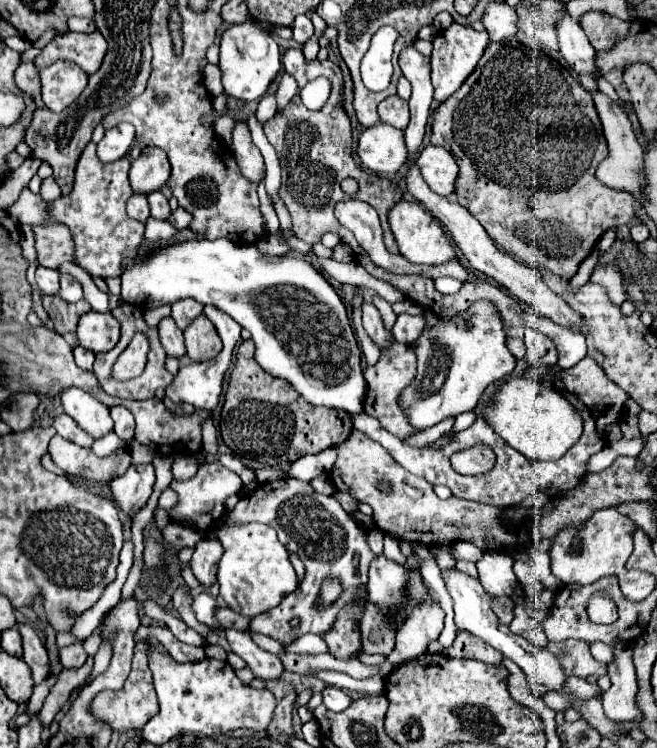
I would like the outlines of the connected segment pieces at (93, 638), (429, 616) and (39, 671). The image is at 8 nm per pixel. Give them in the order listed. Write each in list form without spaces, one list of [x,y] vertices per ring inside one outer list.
[[[104,620],[101,621],[100,625],[93,631],[93,634],[91,634],[83,643],[88,656],[94,656],[101,645],[101,626],[103,626],[103,622]]]
[[[439,604],[415,606],[413,614],[409,614],[409,618],[397,630],[397,646],[387,656],[387,660],[393,664],[401,664],[417,658],[419,654],[425,654],[429,642],[439,638],[443,630],[443,618],[445,614]]]
[[[19,622],[17,630],[23,638],[23,660],[29,664],[35,684],[39,684],[49,676],[47,650],[45,650],[45,646],[41,644],[39,636],[35,634],[35,630],[31,626],[27,626],[25,622]]]

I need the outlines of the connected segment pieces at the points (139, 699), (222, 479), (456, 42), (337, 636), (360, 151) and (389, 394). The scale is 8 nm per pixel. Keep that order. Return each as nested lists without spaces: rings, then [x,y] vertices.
[[[141,640],[135,646],[135,664],[133,664],[129,678],[125,680],[125,686],[121,690],[101,692],[93,700],[91,712],[93,712],[95,718],[107,722],[113,730],[125,732],[125,730],[131,730],[131,728],[143,728],[147,724],[147,720],[157,714],[157,710],[159,710],[159,702],[157,702],[155,686],[153,686],[153,674],[149,670],[149,642]]]
[[[203,462],[199,466],[199,472],[189,478],[189,480],[173,480],[169,488],[177,492],[177,504],[169,510],[169,518],[173,524],[189,526],[199,532],[211,532],[217,526],[223,524],[223,514],[225,514],[225,500],[241,490],[243,482],[241,478],[227,470],[221,462]]]
[[[453,22],[447,30],[441,30],[433,40],[433,54],[431,54],[431,80],[435,86],[435,100],[445,102],[465,78],[473,72],[473,66],[479,62],[485,46],[489,44],[489,36],[485,32],[475,32],[469,26],[461,26]]]
[[[361,586],[361,590],[357,592],[357,598],[337,614],[331,630],[323,634],[323,640],[327,642],[329,652],[335,658],[351,660],[363,650],[361,616],[365,610],[365,600],[367,600],[367,590],[365,586]]]
[[[383,122],[365,128],[357,142],[357,156],[363,168],[371,170],[373,174],[395,174],[407,158],[403,132]]]
[[[395,342],[391,348],[385,348],[381,352],[381,358],[375,366],[369,366],[365,370],[365,380],[367,380],[367,398],[365,400],[367,400],[367,404],[371,404],[375,418],[381,422],[381,426],[397,438],[405,438],[407,434],[415,432],[411,426],[403,426],[403,414],[401,414],[401,408],[397,406],[399,392],[415,378],[415,362],[417,362],[417,356],[413,352],[413,346]]]

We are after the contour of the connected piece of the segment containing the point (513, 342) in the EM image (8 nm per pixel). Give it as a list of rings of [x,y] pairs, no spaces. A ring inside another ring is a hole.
[[[508,337],[506,340],[506,345],[516,359],[521,359],[524,357],[526,349],[521,339]]]

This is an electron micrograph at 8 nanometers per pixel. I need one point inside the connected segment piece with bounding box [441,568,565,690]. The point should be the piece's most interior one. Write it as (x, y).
(473, 613)

